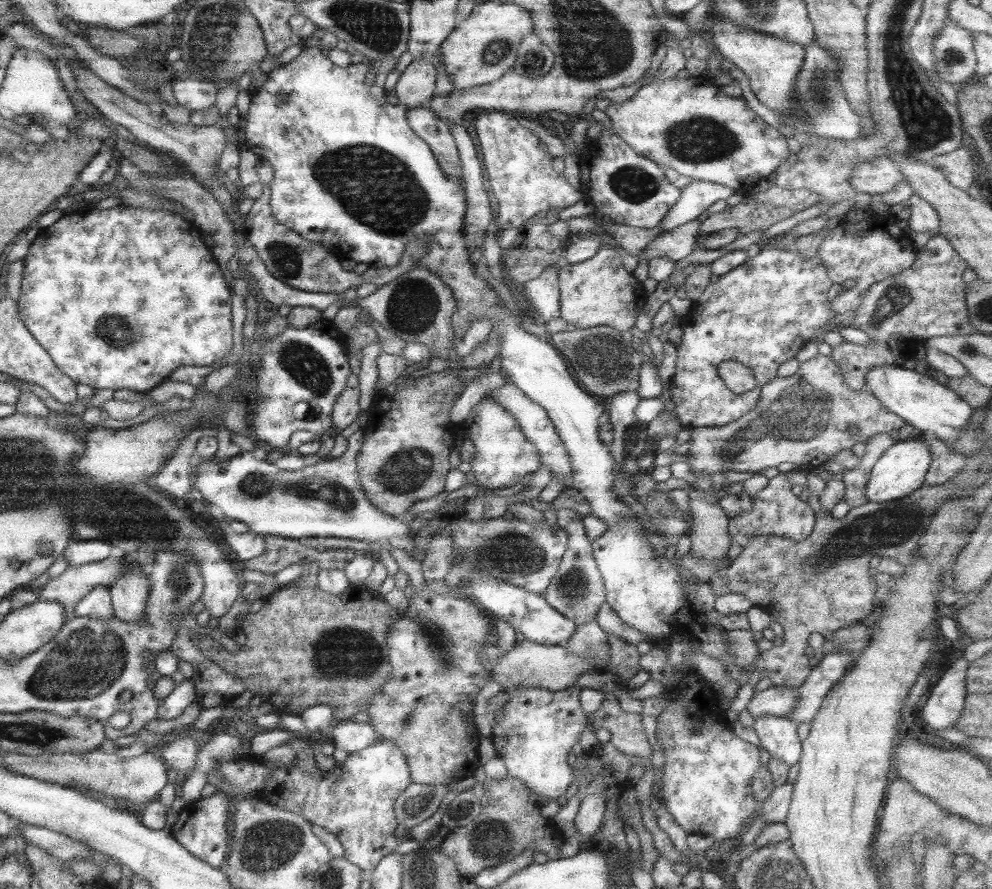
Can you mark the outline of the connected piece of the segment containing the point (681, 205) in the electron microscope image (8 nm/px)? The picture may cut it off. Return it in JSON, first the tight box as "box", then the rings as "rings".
{"box":[658,180,735,232],"rings":[[[690,180],[680,188],[678,200],[658,223],[659,231],[666,232],[687,222],[701,219],[706,209],[717,200],[726,200],[735,191],[720,184]]]}

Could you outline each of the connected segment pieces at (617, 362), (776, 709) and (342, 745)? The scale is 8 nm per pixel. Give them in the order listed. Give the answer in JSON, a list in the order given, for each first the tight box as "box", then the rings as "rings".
[{"box":[550,328,644,400],"rings":[[[570,328],[550,335],[551,347],[565,360],[578,384],[592,396],[602,400],[615,393],[634,391],[637,388],[637,374],[644,359],[644,352],[633,350],[626,340],[613,336],[609,328]]]},{"box":[746,686,797,720],"rings":[[[771,686],[762,692],[755,693],[746,704],[747,712],[753,720],[765,716],[787,717],[796,706],[797,688],[779,688]]]},{"box":[333,721,381,754],"rings":[[[336,721],[333,727],[333,745],[347,754],[358,753],[359,750],[381,742],[375,732],[365,722]]]}]

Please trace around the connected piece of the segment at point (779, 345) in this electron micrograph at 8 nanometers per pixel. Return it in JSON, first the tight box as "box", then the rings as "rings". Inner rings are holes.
{"box":[669,239,831,428],"rings":[[[777,239],[764,244],[753,258],[745,259],[739,266],[729,270],[727,274],[718,276],[715,282],[709,282],[703,293],[691,301],[690,310],[681,315],[678,326],[682,330],[681,344],[675,347],[677,359],[675,371],[669,381],[669,398],[673,402],[675,417],[682,428],[711,428],[723,426],[741,418],[753,409],[759,399],[759,389],[767,381],[776,377],[776,370],[781,363],[792,358],[804,347],[805,343],[818,328],[826,324],[830,317],[830,301],[827,292],[831,282],[817,256],[803,260],[793,246],[783,247],[783,241]],[[721,362],[739,362],[747,366],[755,377],[757,386],[745,393],[735,394],[727,389],[717,376],[717,366]]]}

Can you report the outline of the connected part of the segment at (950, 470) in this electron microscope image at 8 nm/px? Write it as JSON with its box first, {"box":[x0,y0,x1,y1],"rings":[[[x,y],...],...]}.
{"box":[920,434,966,486],"rings":[[[929,434],[920,435],[931,453],[931,462],[923,476],[923,485],[935,486],[956,475],[965,464],[966,457],[949,449],[939,438]]]}

